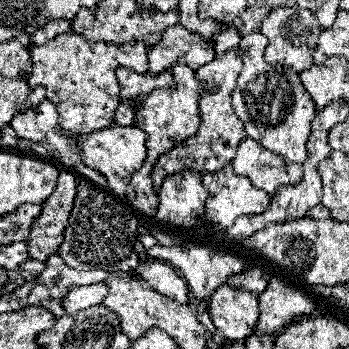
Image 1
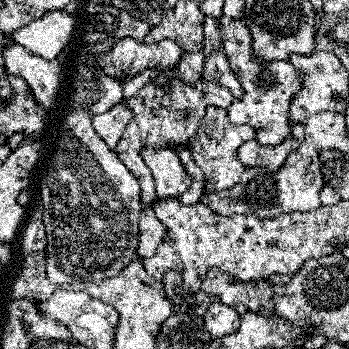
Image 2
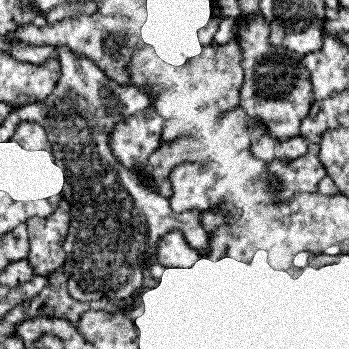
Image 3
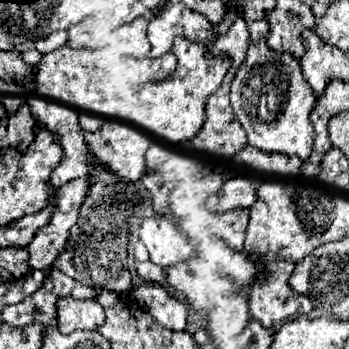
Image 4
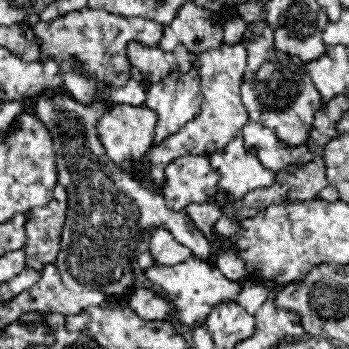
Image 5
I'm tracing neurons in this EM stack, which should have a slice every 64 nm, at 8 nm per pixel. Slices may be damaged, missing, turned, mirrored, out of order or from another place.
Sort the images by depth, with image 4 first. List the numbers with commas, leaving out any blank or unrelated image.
4, 1, 5, 3, 2

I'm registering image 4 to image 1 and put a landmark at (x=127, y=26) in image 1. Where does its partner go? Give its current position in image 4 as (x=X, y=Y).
(x=130, y=8)

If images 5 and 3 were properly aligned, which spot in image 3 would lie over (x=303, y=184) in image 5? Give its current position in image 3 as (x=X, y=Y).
(x=298, y=176)

